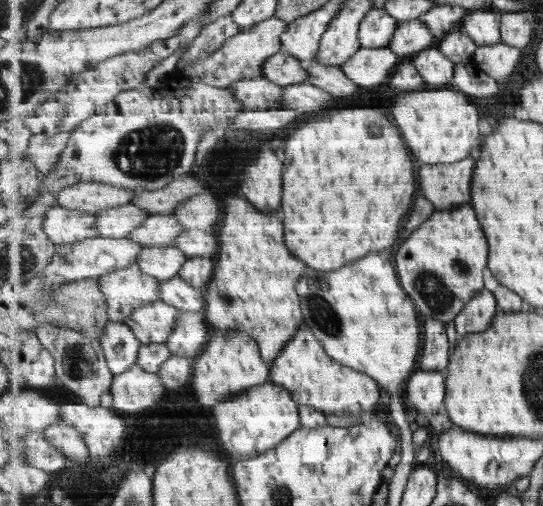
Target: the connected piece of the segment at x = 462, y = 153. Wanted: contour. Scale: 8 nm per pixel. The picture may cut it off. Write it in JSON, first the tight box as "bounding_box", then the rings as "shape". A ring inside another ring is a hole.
{"bounding_box":[394,88,483,164],"shape":[[[431,88],[426,91],[401,91],[396,96],[394,118],[406,144],[414,152],[418,162],[426,164],[454,164],[478,154],[483,138],[480,132],[480,112],[470,103],[466,93],[453,88]]]}

